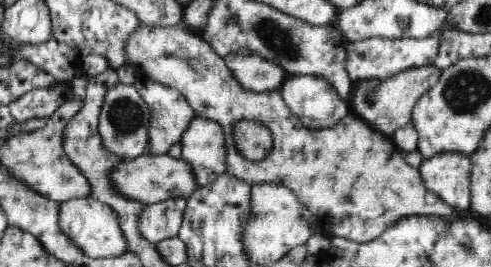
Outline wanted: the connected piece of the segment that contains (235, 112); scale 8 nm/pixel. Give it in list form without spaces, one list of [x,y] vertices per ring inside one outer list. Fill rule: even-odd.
[[[141,25],[131,36],[128,38],[126,44],[126,51],[128,54],[128,60],[130,60],[129,64],[134,68],[138,69],[138,71],[144,71],[151,78],[166,84],[167,86],[172,86],[176,88],[185,98],[189,101],[189,104],[195,109],[195,112],[199,116],[204,116],[205,118],[210,118],[215,122],[218,122],[223,127],[223,132],[225,133],[226,140],[226,172],[240,178],[250,184],[251,186],[260,185],[261,183],[277,183],[279,185],[286,186],[290,188],[292,191],[295,191],[297,195],[297,199],[305,206],[309,208],[309,211],[315,214],[318,218],[325,217],[327,222],[329,222],[329,226],[331,227],[331,231],[335,234],[335,237],[340,237],[343,239],[348,239],[357,243],[366,243],[369,241],[376,240],[385,230],[389,230],[391,226],[395,223],[399,222],[402,217],[405,216],[414,216],[414,215],[439,215],[443,217],[467,217],[471,218],[473,215],[470,211],[460,211],[454,210],[449,204],[445,204],[443,200],[440,200],[434,192],[431,192],[423,182],[423,179],[420,175],[420,169],[411,166],[404,159],[404,152],[398,148],[398,146],[389,138],[388,136],[380,133],[379,131],[375,131],[372,127],[370,127],[367,123],[365,123],[362,119],[357,118],[357,116],[347,115],[344,118],[341,118],[337,124],[333,126],[327,126],[327,128],[319,128],[317,130],[311,130],[304,126],[301,122],[300,118],[297,118],[291,112],[289,106],[285,102],[285,99],[281,96],[280,91],[267,91],[267,92],[253,92],[252,90],[247,90],[241,86],[241,83],[235,78],[235,75],[230,71],[230,68],[226,65],[224,61],[224,57],[219,56],[213,47],[210,44],[207,44],[198,32],[189,32],[185,31],[185,29],[181,29],[181,27],[172,26],[172,27],[153,27]],[[242,120],[255,120],[267,127],[269,131],[271,131],[271,139],[273,139],[273,148],[269,150],[269,154],[263,158],[263,160],[249,160],[245,158],[240,150],[236,147],[236,142],[234,139],[234,126]]]

